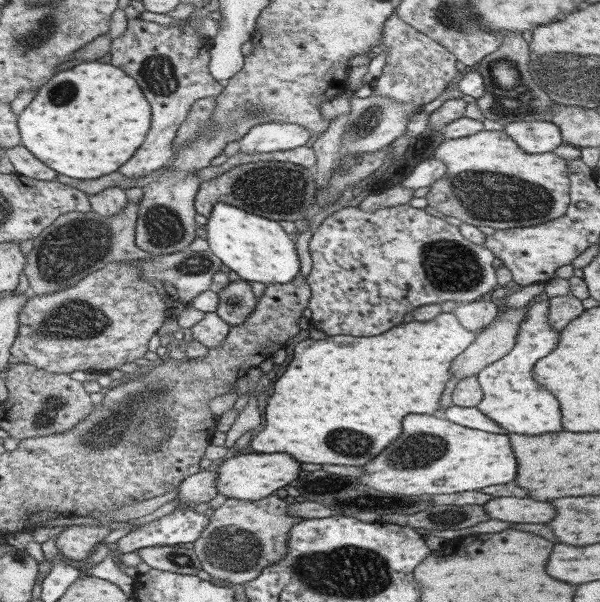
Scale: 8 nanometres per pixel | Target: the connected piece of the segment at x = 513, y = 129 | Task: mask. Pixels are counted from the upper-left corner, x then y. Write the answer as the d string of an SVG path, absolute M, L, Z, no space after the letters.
M544 120L509 122L503 131L528 154L550 152L560 144L559 127Z

